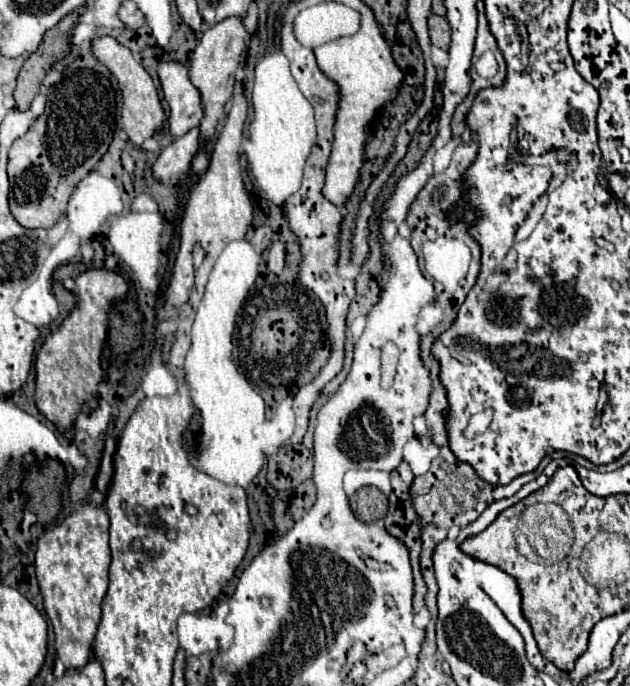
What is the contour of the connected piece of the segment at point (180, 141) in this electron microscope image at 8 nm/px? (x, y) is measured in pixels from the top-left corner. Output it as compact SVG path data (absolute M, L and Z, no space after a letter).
M192 128L188 134L176 138L168 144L158 160L154 162L152 170L160 182L170 182L174 176L180 176L190 170L192 158L200 150L200 128Z

